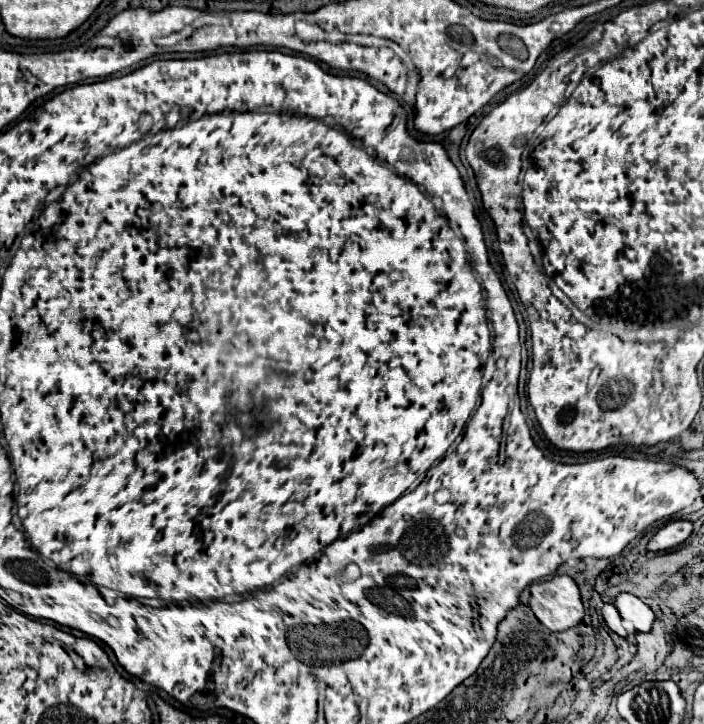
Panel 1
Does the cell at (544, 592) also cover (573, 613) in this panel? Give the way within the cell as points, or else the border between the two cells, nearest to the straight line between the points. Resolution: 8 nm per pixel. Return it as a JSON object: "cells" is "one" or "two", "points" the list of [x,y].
{"cells":"one","points":[[558,608]]}

